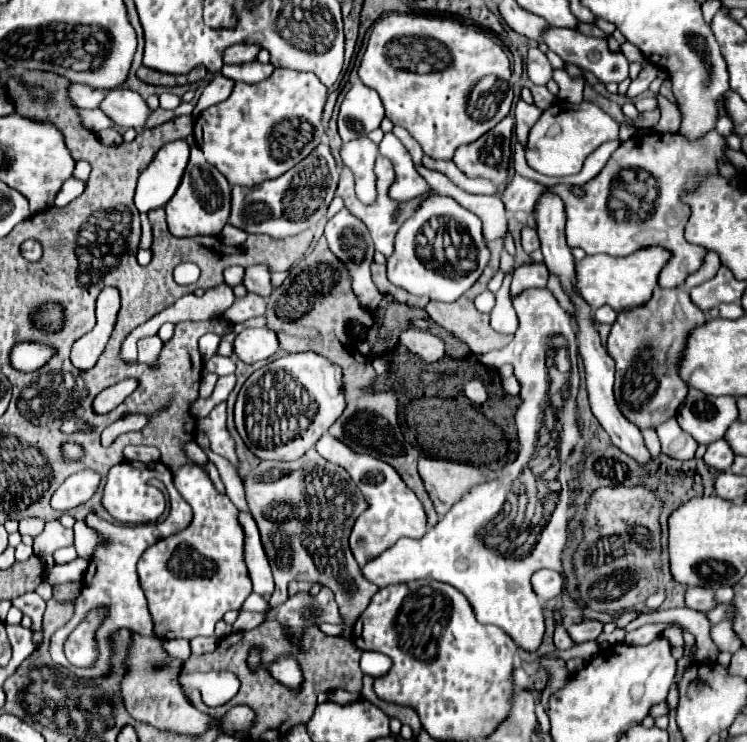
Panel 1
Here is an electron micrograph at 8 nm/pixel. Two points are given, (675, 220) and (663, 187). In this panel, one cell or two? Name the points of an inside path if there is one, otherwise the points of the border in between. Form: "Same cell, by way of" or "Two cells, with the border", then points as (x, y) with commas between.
Same cell, by way of (664, 205)

